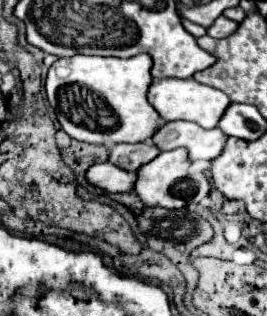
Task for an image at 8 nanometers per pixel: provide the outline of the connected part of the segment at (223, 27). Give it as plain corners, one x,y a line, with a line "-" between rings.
219,17
209,29
207,29
207,35
209,37
215,37
215,39
221,39
221,37
229,37
231,33
235,33
237,31
237,23
235,21
231,21
231,19
227,19
227,17

